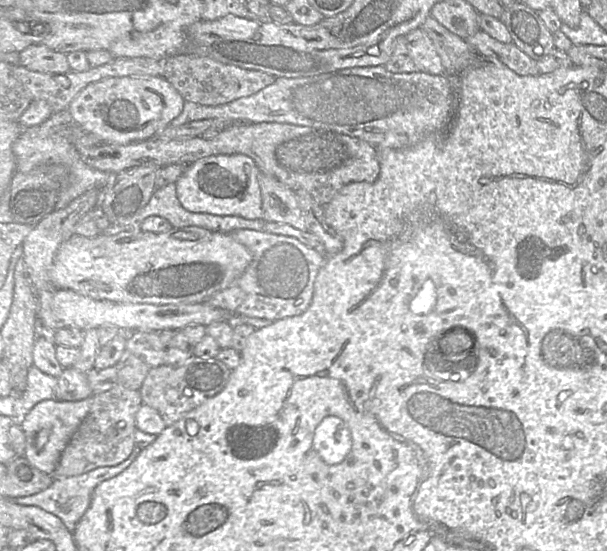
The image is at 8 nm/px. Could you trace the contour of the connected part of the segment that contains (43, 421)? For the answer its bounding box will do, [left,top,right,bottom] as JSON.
[20,397,92,475]

